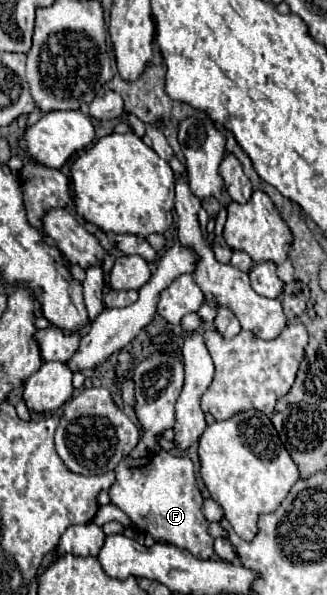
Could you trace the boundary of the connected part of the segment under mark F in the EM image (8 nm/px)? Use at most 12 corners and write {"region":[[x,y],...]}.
{"region":[[122,459],[110,501],[154,537],[210,559],[194,465]]}

